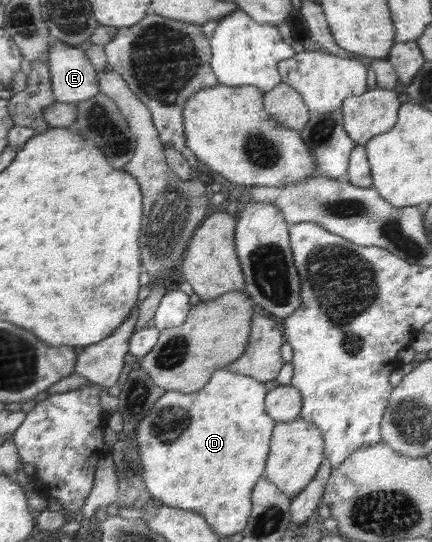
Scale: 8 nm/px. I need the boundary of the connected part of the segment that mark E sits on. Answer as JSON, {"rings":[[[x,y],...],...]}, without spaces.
{"rings":[[[55,39],[48,50],[58,102],[81,103],[101,93],[101,79],[84,48]]]}

